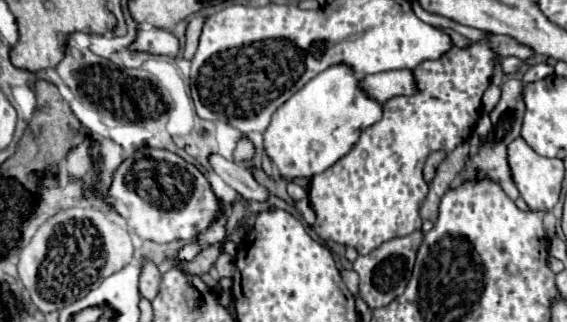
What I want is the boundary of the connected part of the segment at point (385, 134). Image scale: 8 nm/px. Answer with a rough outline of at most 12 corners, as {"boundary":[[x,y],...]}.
{"boundary":[[488,34],[416,66],[340,162],[312,176],[314,232],[370,254],[420,230],[434,150],[470,138]]}

